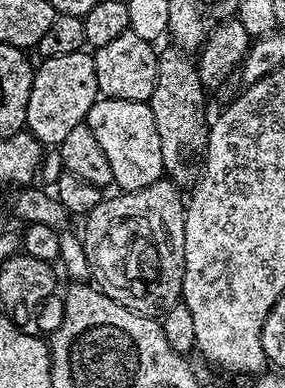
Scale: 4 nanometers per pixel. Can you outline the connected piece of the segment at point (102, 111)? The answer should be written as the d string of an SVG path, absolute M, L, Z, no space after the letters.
M102 97L88 111L84 124L96 135L96 143L100 143L100 151L104 151L108 167L112 167L113 184L119 185L119 190L131 193L163 180L160 131L156 131L156 119L147 102Z

